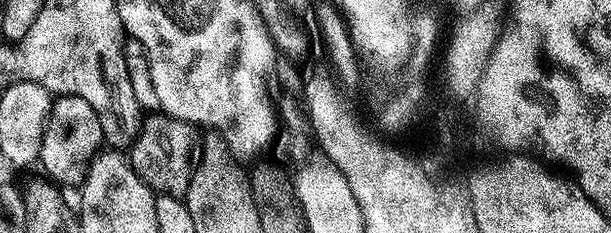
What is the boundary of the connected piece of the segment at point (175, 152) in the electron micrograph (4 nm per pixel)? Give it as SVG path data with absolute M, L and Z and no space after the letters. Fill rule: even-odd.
M152 114L143 121L140 132L130 149L132 169L142 178L142 182L152 189L153 193L164 196L183 197L190 186L194 161L198 156L197 125L175 120L173 116Z

